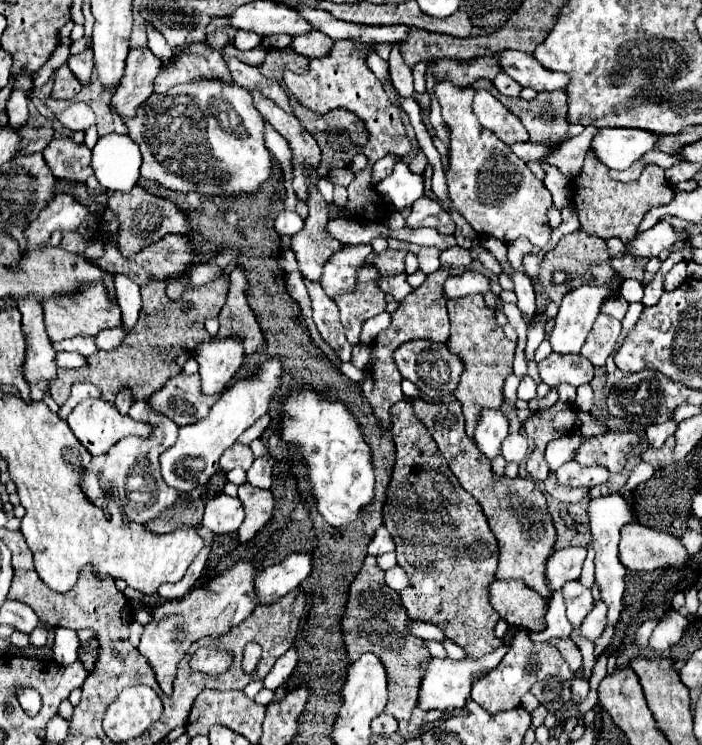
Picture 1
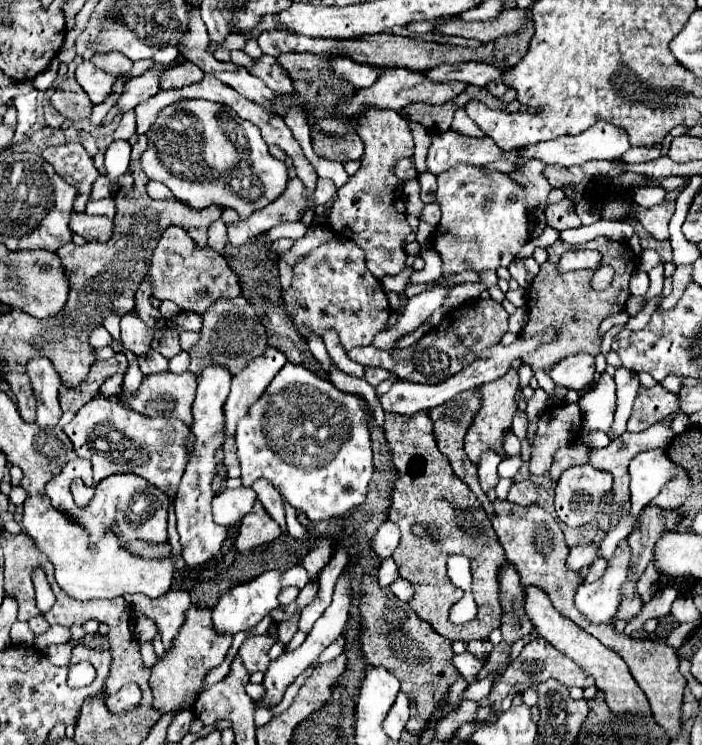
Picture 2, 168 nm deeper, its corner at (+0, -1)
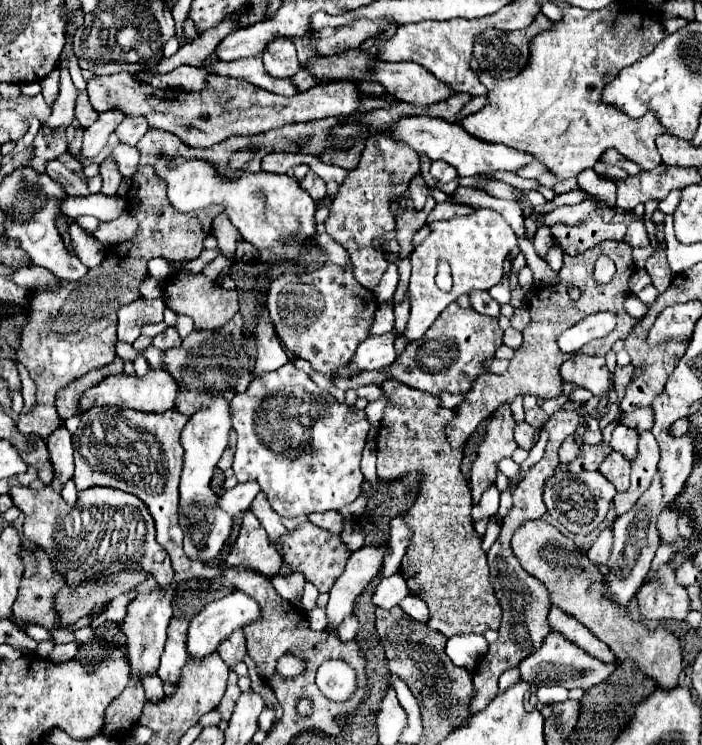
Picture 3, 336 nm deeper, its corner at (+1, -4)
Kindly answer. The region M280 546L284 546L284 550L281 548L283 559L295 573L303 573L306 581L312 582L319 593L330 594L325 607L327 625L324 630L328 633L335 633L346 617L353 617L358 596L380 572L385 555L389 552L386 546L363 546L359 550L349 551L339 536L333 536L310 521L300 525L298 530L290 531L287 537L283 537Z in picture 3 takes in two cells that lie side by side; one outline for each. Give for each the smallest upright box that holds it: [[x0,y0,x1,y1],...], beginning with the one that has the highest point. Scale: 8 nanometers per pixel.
[[280,521,351,593],[325,546,389,633]]

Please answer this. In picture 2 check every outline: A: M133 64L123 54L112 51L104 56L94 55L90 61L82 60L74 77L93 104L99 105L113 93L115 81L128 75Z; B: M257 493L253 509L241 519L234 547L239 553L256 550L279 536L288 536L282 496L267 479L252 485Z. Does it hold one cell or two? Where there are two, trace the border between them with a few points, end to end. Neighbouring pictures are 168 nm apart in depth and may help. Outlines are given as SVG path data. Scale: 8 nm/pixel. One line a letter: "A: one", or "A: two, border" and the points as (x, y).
A: two, border (89, 61), (108, 72), (125, 71), (127, 73)
B: two, border (257, 499), (278, 525), (282, 535)

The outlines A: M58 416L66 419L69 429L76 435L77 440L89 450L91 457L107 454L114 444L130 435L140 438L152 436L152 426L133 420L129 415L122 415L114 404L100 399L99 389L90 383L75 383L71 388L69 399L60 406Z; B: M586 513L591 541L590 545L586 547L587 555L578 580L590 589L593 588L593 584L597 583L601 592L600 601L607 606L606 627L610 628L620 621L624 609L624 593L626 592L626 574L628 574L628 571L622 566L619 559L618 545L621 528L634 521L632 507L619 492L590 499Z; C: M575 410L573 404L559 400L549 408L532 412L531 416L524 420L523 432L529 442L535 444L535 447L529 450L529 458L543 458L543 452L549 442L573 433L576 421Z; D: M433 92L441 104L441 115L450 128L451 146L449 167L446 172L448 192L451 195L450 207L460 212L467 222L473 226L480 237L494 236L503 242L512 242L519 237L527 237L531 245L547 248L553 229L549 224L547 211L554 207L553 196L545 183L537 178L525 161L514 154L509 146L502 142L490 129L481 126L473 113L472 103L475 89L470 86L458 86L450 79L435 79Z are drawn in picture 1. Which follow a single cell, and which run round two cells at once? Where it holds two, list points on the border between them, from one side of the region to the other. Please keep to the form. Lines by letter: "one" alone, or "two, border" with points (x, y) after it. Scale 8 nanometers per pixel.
A: two, border (99, 399), (88, 397), (81, 400), (68, 413), (67, 418)
B: two, border (590, 544), (594, 552), (595, 582)
C: one
D: one

